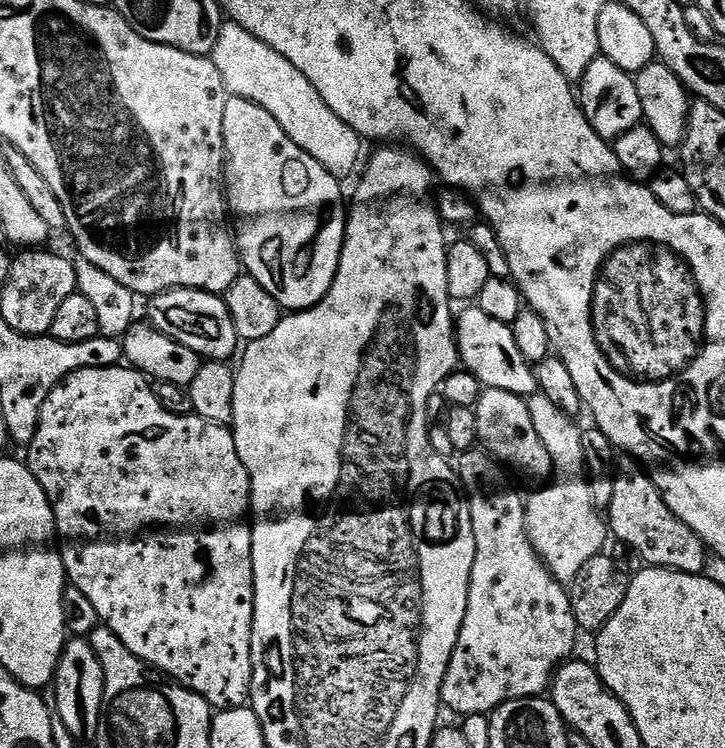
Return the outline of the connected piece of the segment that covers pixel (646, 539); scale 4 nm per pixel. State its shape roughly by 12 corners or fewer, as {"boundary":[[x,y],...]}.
{"boundary":[[619,457],[611,535],[645,565],[703,573],[704,543]]}

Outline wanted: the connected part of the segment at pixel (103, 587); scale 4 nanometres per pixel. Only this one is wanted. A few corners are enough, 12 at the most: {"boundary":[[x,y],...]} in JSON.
{"boundary":[[79,368],[26,463],[71,587],[213,709],[252,691],[231,427]]}

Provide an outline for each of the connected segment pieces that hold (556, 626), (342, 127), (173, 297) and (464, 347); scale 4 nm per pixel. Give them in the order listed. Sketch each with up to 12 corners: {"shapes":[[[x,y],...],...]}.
{"shapes":[[[479,447],[466,616],[440,698],[463,718],[543,697],[573,655],[569,589]],[[224,22],[210,64],[330,175],[360,160],[294,62]],[[174,288],[151,297],[153,328],[202,358],[240,346],[224,299]],[[468,306],[454,320],[463,371],[484,388],[537,395],[511,324]]]}

